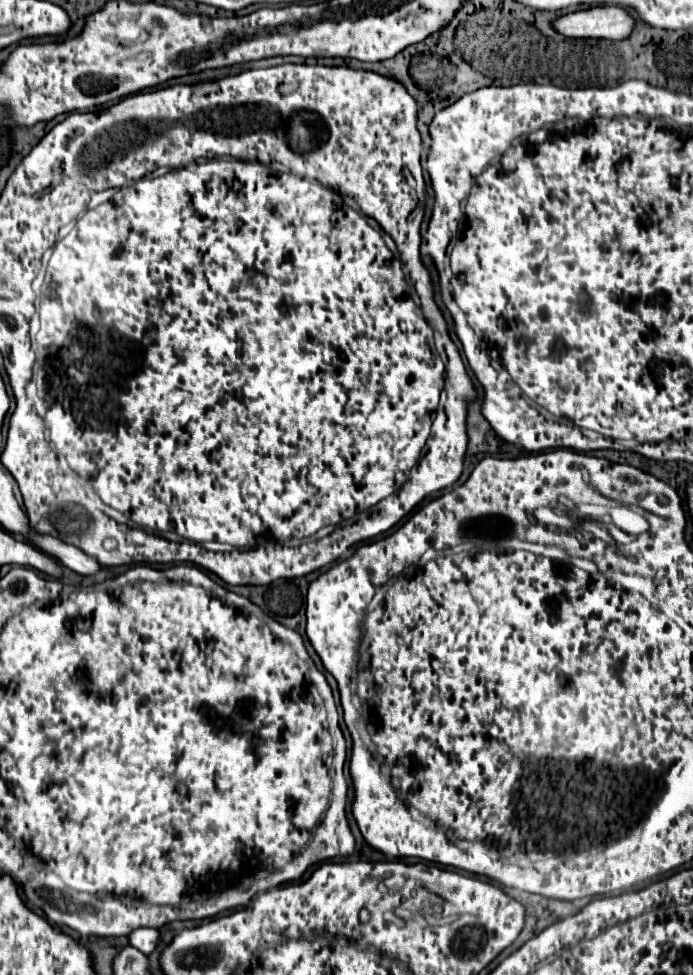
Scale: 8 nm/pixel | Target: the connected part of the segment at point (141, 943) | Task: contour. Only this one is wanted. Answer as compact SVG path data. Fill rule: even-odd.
M138 928L130 934L130 944L144 954L152 954L160 942L160 932L156 928Z

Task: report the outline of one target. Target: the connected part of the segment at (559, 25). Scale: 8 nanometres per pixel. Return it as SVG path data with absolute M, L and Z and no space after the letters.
M596 6L564 14L552 22L552 28L568 38L606 38L626 40L636 20L620 6Z

